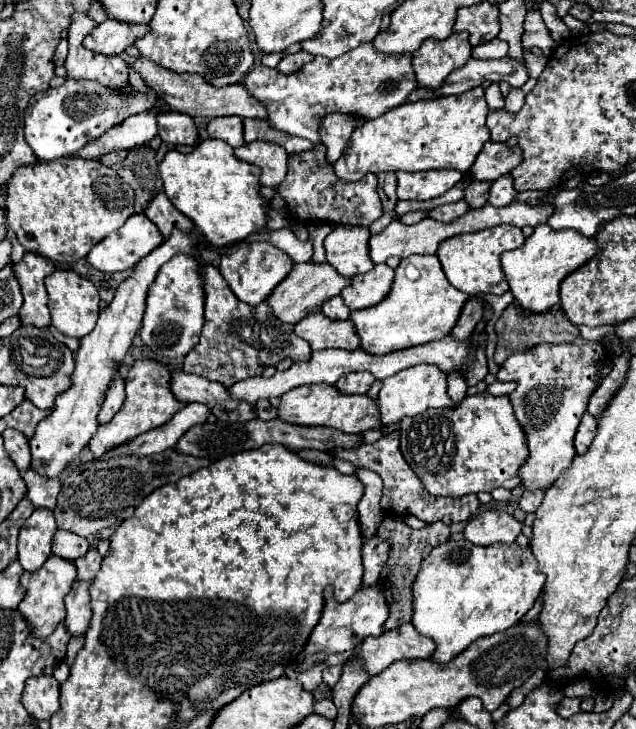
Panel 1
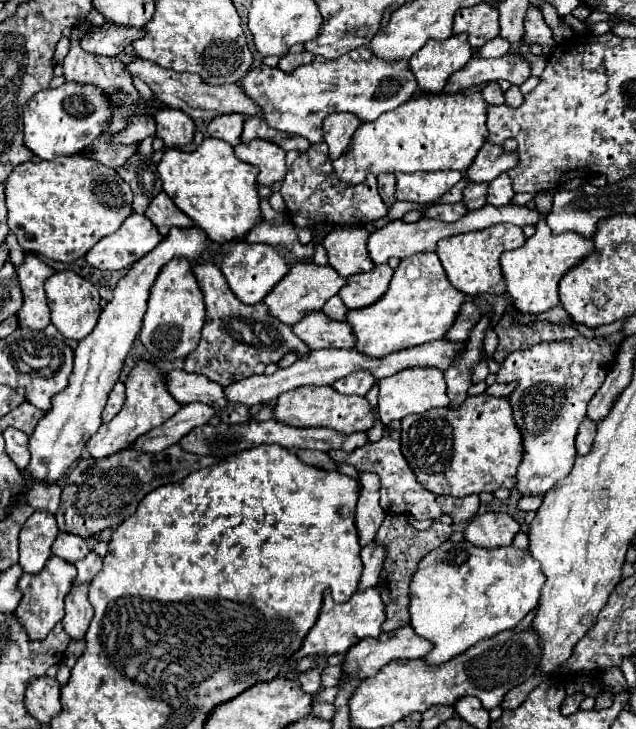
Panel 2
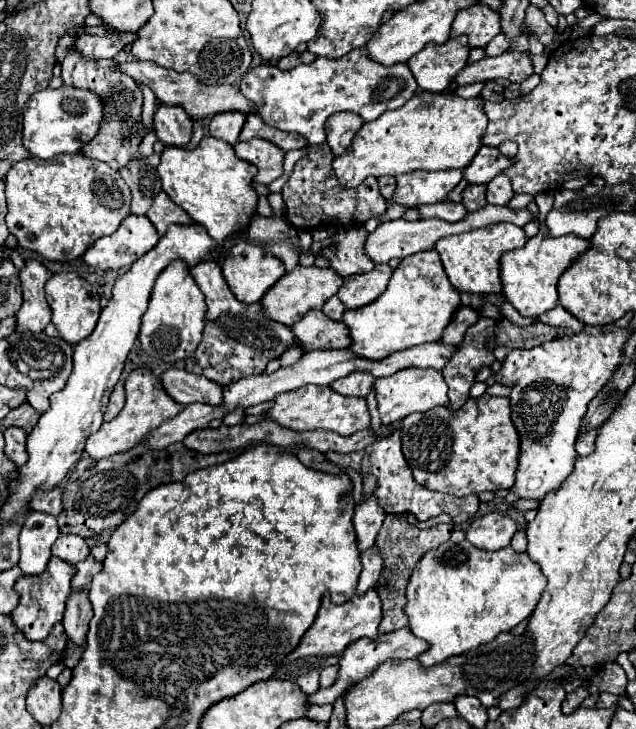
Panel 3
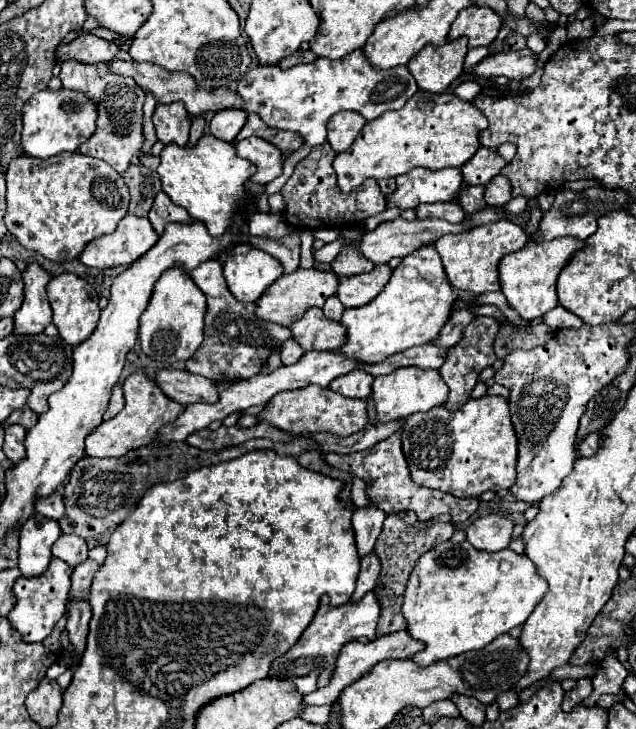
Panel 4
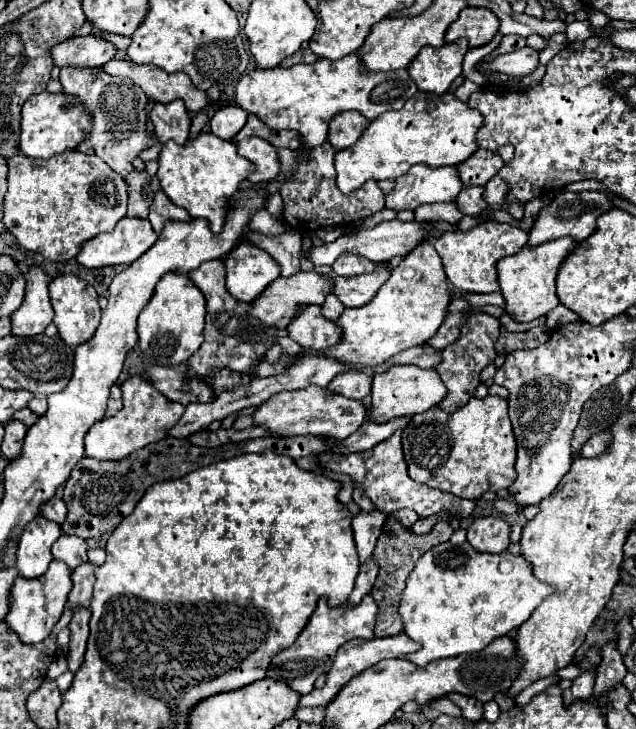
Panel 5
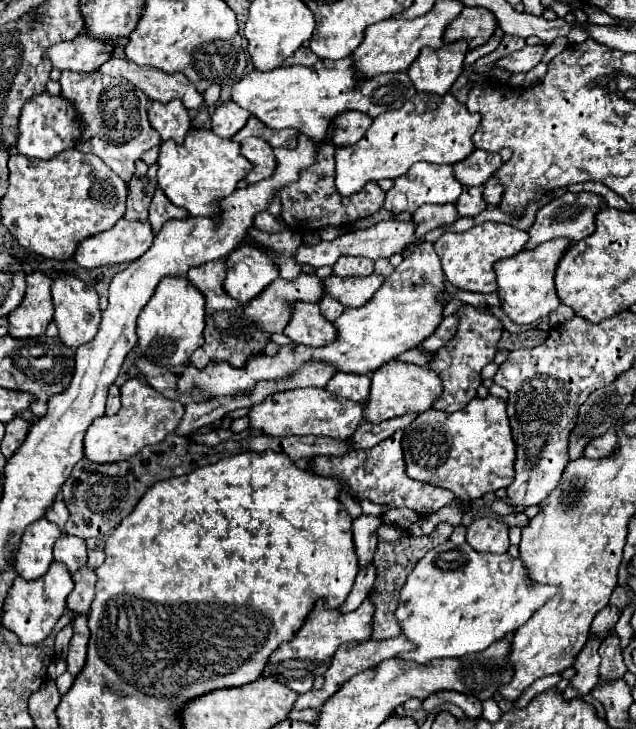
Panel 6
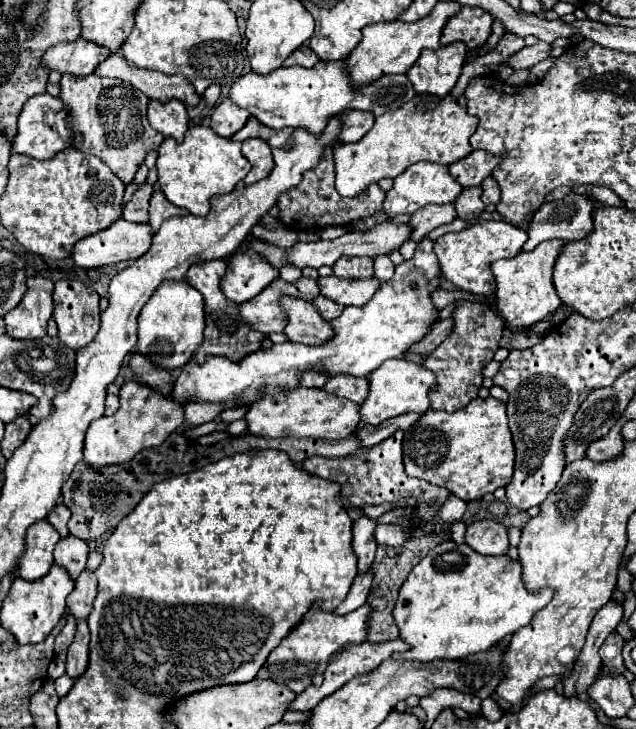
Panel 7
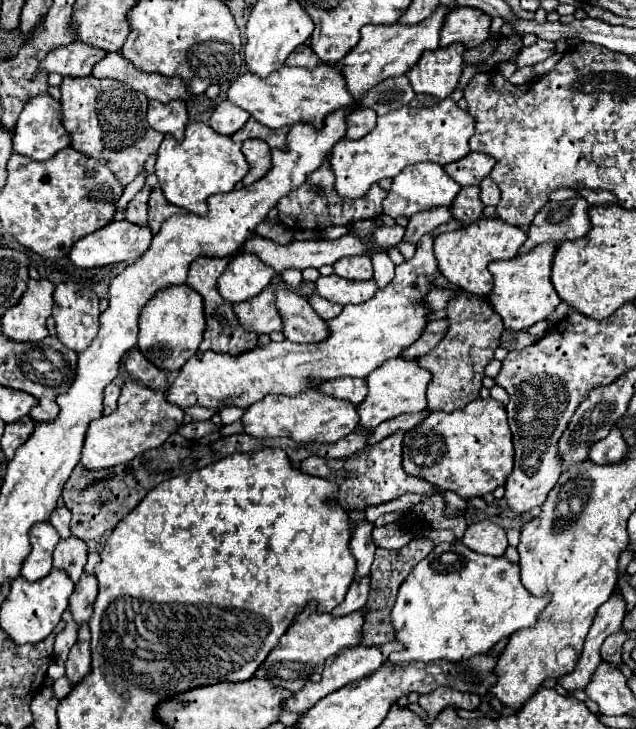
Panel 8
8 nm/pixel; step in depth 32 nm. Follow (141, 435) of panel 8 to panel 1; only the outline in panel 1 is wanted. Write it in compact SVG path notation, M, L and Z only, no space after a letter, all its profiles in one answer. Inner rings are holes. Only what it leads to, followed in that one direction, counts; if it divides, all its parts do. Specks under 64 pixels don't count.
M138 358L126 376L126 400L122 404L122 410L108 424L104 424L96 430L96 434L92 436L92 440L88 444L92 454L100 456L106 450L110 450L126 440L132 440L134 436L138 436L142 432L158 428L158 426L166 424L180 408L184 408L186 404L176 400L176 396L172 394L170 380L172 380L172 376L164 364L160 364L152 358Z

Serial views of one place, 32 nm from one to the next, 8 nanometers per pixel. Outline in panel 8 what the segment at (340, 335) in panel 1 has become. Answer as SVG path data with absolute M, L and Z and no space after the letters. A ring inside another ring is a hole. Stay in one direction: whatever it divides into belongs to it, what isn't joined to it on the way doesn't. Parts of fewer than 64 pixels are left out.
M278 290L276 306L284 318L284 336L292 342L316 344L328 336L328 324L316 316L314 308L306 298L296 296L294 292Z

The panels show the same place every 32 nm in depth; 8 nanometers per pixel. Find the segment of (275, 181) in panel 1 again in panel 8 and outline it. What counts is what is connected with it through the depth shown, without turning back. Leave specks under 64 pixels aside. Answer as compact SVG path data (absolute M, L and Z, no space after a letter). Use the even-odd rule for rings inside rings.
M246 140L242 144L242 152L250 164L250 172L244 176L244 186L264 178L268 174L268 170L272 168L272 160L270 160L270 148L264 140Z

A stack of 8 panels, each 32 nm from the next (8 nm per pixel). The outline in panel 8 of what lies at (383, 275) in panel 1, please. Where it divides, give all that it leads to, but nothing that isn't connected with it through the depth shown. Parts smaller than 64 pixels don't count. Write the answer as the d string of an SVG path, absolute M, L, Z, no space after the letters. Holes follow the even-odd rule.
M332 274L332 276L326 276L326 278L320 276L316 280L316 290L326 300L332 300L332 302L346 306L346 304L362 304L362 302L370 300L376 294L378 286L376 286L374 280L354 282L354 280L338 278L336 274Z

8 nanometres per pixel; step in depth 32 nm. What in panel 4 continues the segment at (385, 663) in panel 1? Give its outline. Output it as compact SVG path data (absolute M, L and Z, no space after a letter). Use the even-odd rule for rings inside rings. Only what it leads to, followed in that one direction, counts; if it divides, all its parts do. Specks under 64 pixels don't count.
M400 630L400 632L394 632L392 636L378 636L376 640L354 640L354 642L348 642L340 656L338 656L338 662L336 662L336 670L334 670L334 676L330 680L330 684L326 688L318 688L316 692L304 696L304 706L320 706L320 704L334 704L336 702L336 696L340 696L340 692L352 684L352 680L360 680L360 676L364 672L368 672L368 668L376 666L380 660L390 660L390 658L412 658L416 652L424 650L424 644L420 644L420 640L412 640L412 636L408 636L408 630Z

